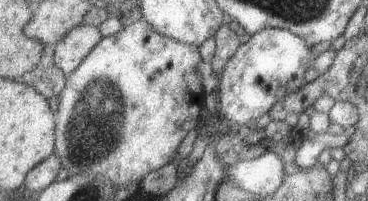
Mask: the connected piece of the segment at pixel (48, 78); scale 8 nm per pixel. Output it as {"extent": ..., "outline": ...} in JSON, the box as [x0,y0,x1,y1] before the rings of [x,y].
{"extent":[22,45,67,98],"outline":[[[45,45],[44,58],[39,66],[22,78],[47,98],[59,98],[67,82],[66,72],[57,66],[55,53],[56,45]]]}

